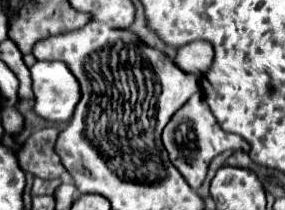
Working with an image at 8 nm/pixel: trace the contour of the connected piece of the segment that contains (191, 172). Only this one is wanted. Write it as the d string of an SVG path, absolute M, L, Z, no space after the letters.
M197 92L195 96L191 96L191 100L179 112L175 112L175 116L171 118L171 122L163 130L163 146L169 152L169 160L183 174L183 178L187 180L187 184L193 190L197 190L201 186L201 182L205 180L209 162L219 152L223 152L223 150L247 150L247 144L245 142L241 144L239 140L241 138L235 138L235 146L233 146L233 138L227 136L227 134L223 134L223 130L219 128L217 120L211 114L211 110L207 108L207 102L201 98L201 92Z

